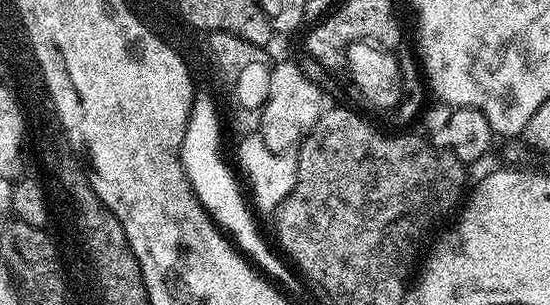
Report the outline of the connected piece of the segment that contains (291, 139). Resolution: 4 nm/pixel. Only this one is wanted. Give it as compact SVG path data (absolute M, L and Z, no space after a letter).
M277 61L271 66L269 94L261 113L258 115L259 129L264 142L274 151L287 152L298 147L310 135L313 124L323 115L323 90L307 79L307 74L295 62Z

